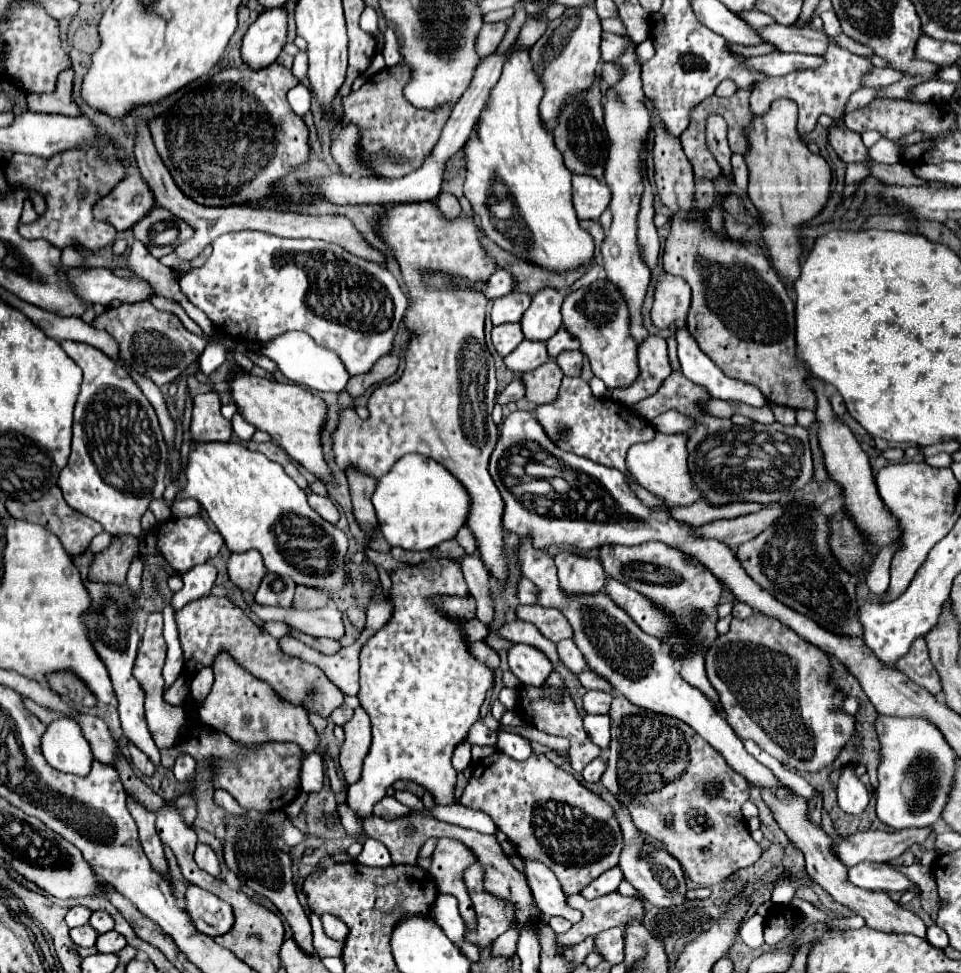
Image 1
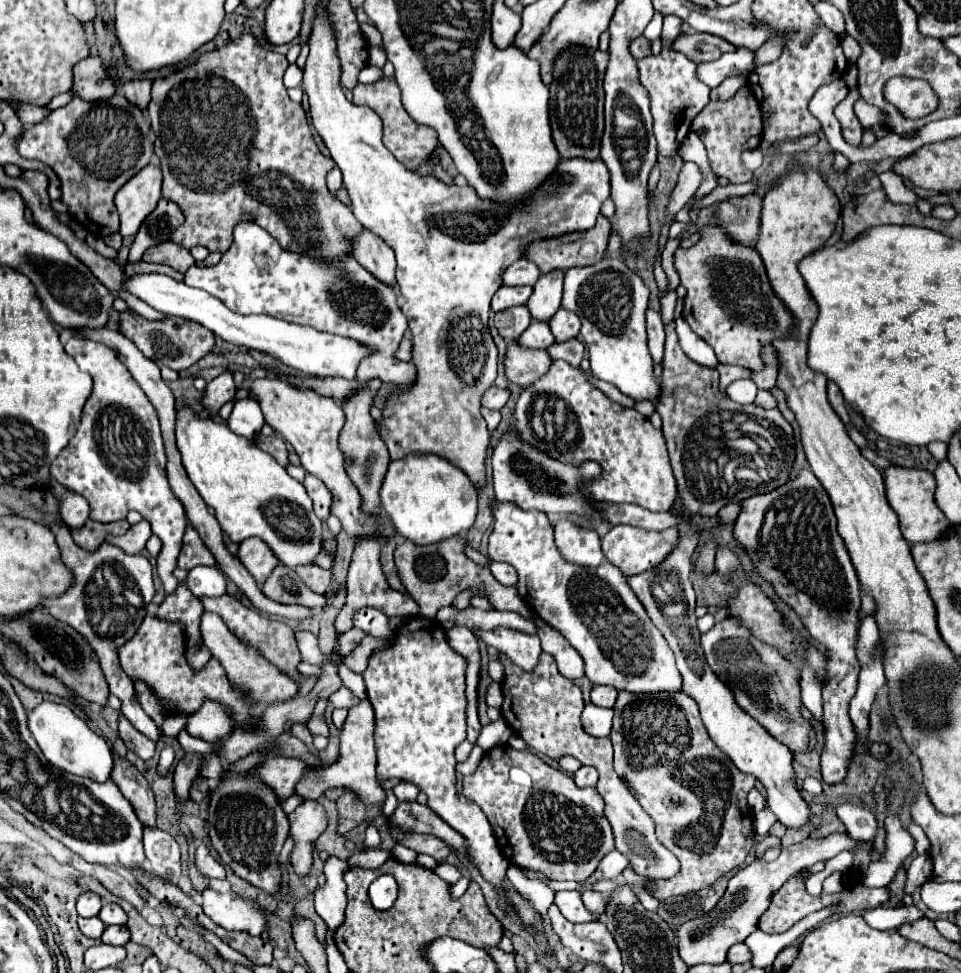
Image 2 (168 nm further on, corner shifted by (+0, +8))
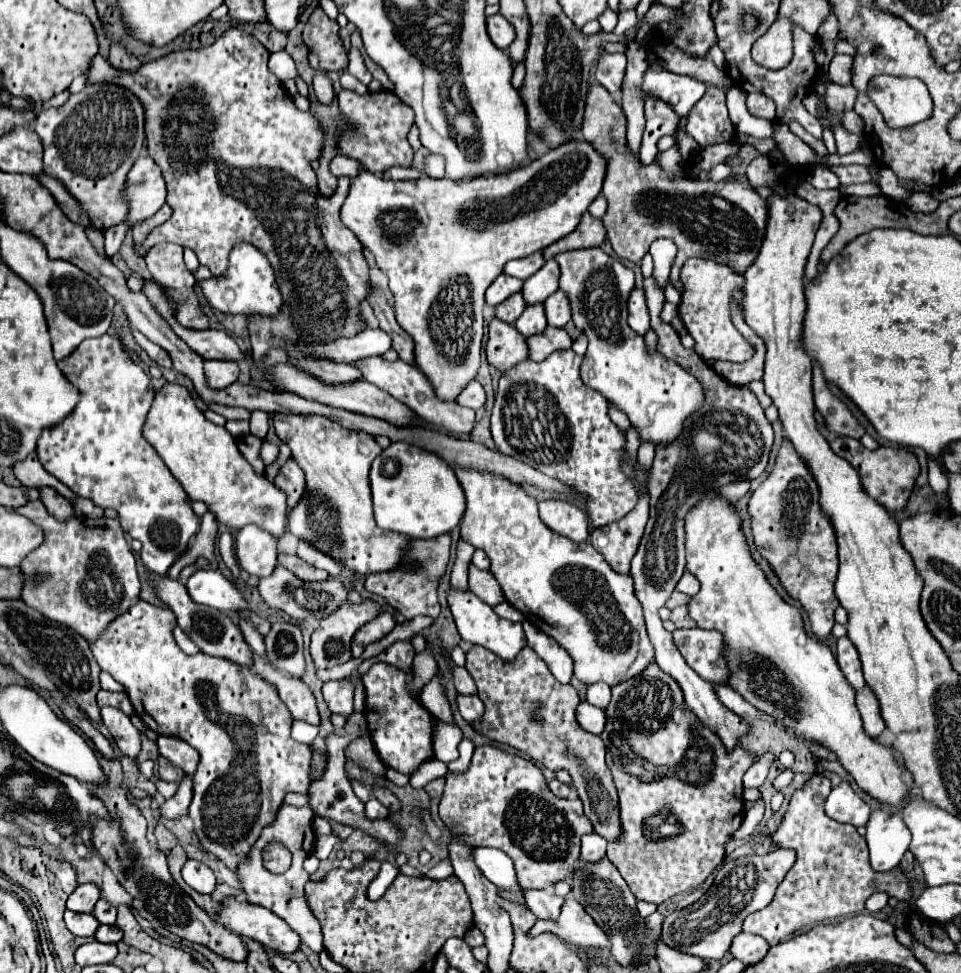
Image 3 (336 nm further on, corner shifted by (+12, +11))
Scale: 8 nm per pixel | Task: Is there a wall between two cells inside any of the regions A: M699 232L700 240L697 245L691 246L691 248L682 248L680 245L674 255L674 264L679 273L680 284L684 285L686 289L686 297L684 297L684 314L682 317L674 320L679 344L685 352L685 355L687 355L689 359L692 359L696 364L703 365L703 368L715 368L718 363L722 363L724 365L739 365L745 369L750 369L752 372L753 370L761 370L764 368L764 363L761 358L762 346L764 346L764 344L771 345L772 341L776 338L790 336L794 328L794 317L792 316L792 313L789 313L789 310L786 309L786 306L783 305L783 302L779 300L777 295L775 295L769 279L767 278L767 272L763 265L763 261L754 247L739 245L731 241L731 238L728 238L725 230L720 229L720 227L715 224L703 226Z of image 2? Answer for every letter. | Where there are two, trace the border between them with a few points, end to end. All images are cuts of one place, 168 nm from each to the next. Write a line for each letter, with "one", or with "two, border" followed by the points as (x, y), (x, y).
A: two, border (683, 317), (688, 326), (712, 349), (718, 362)

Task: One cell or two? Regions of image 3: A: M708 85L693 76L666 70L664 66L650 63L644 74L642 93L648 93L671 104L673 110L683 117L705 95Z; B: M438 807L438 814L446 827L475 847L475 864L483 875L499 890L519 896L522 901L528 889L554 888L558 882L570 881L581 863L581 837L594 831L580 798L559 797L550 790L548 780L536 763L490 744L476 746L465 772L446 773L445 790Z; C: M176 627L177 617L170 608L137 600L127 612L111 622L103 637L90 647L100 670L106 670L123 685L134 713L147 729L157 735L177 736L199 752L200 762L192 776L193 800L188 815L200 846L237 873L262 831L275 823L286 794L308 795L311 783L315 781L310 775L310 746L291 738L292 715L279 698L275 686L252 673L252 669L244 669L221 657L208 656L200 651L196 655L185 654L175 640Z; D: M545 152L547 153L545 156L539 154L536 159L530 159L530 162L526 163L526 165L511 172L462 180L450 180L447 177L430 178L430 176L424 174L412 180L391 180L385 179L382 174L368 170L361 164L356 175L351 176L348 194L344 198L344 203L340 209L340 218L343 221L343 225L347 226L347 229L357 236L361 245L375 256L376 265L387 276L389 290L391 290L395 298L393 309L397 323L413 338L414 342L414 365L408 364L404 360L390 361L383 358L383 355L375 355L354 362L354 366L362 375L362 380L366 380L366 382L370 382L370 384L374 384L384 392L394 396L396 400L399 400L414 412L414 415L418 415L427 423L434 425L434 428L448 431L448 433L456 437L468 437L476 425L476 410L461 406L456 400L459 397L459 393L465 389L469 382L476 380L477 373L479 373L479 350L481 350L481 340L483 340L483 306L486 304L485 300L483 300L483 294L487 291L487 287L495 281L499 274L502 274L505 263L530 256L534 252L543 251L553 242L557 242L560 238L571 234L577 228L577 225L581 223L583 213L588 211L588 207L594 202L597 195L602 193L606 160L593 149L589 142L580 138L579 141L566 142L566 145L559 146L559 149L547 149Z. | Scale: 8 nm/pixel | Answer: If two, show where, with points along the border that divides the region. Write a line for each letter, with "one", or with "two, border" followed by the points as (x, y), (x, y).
A: one
B: two, border (475, 847), (497, 847), (513, 863), (515, 875), (526, 889)
C: one
D: two, border (414, 364), (430, 383), (433, 392), (442, 401), (455, 401)

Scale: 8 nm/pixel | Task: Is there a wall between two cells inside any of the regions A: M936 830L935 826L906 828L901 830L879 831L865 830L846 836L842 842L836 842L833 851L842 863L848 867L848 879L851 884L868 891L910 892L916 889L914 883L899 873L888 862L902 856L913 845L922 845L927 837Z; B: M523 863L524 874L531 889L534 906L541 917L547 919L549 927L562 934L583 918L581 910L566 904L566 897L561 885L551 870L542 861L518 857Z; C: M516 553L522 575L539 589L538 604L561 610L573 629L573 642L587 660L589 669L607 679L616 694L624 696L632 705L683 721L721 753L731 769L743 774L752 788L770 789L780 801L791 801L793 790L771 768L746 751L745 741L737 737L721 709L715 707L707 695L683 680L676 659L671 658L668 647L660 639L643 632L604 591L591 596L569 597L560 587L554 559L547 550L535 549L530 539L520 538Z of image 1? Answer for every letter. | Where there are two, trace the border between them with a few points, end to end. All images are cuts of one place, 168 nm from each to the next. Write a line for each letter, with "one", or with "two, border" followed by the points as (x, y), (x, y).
A: two, border (887, 863), (875, 860), (860, 860), (848, 868)
B: two, border (547, 919), (553, 915), (562, 916), (571, 925)
C: one

